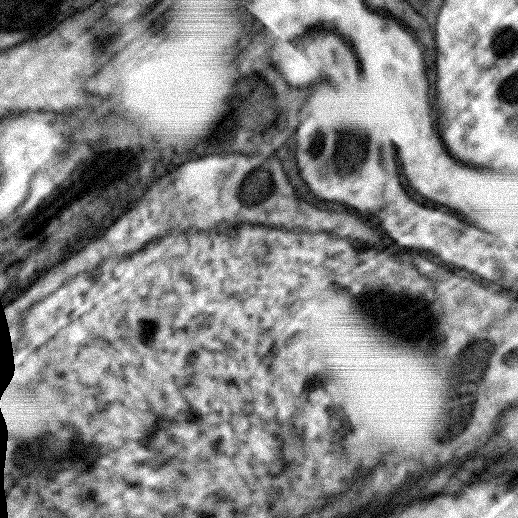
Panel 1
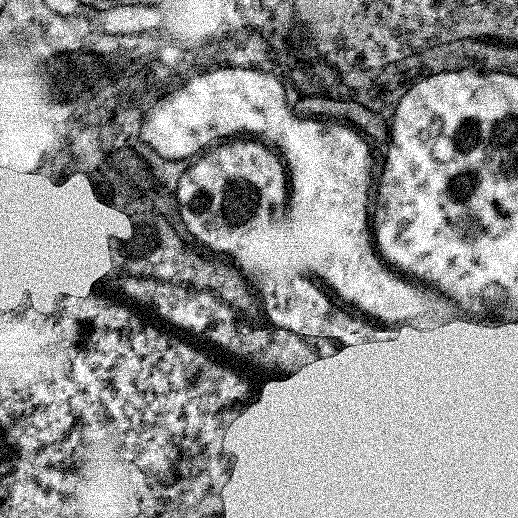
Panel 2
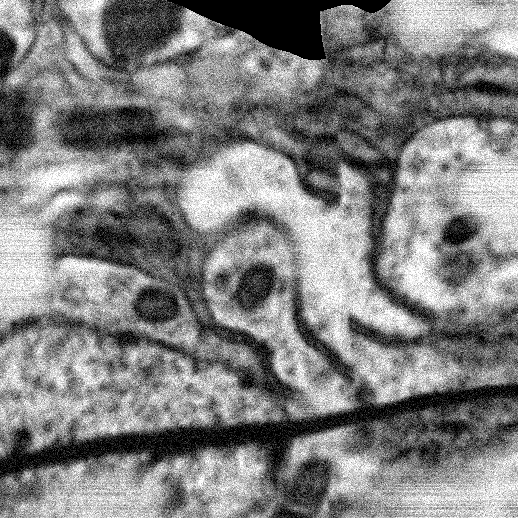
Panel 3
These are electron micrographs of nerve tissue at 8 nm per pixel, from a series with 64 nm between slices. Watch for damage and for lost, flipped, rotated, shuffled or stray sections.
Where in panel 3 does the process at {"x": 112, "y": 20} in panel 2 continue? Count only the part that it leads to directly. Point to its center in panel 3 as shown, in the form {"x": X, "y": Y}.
{"x": 164, "y": 80}

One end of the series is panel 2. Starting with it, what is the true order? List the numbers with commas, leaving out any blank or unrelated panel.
2, 1, 3

